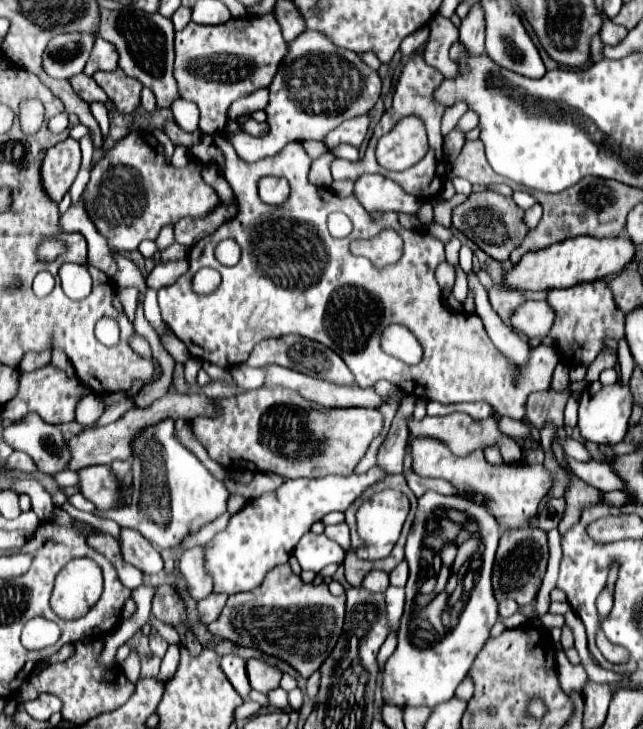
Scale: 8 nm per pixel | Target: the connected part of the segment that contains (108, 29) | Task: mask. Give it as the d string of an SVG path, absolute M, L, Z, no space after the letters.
M101 9L101 23L99 35L105 41L115 43L119 53L119 67L129 75L149 87L155 97L157 105L169 107L173 99L177 99L177 87L173 79L173 23L171 19L159 13L145 13L141 9L123 9L123 11L109 11Z

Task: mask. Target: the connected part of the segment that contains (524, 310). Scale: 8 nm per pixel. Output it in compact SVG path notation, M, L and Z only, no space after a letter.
M525 301L511 317L511 327L527 337L545 337L553 323L553 311L545 301Z

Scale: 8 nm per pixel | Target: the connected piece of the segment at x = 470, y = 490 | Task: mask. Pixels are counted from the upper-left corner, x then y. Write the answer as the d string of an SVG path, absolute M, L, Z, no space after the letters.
M413 437L411 439L413 471L423 477L439 477L449 481L457 493L473 503L485 505L499 523L499 529L523 529L529 527L537 515L539 501L551 491L553 477L543 463L501 463L491 465L483 451L473 451L465 457L457 457L451 449L435 437Z

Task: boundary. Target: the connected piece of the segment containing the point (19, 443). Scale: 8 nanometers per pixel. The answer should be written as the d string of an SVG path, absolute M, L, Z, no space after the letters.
M35 413L9 425L3 437L15 451L27 453L41 473L57 475L69 465L69 445L61 427L45 423Z

